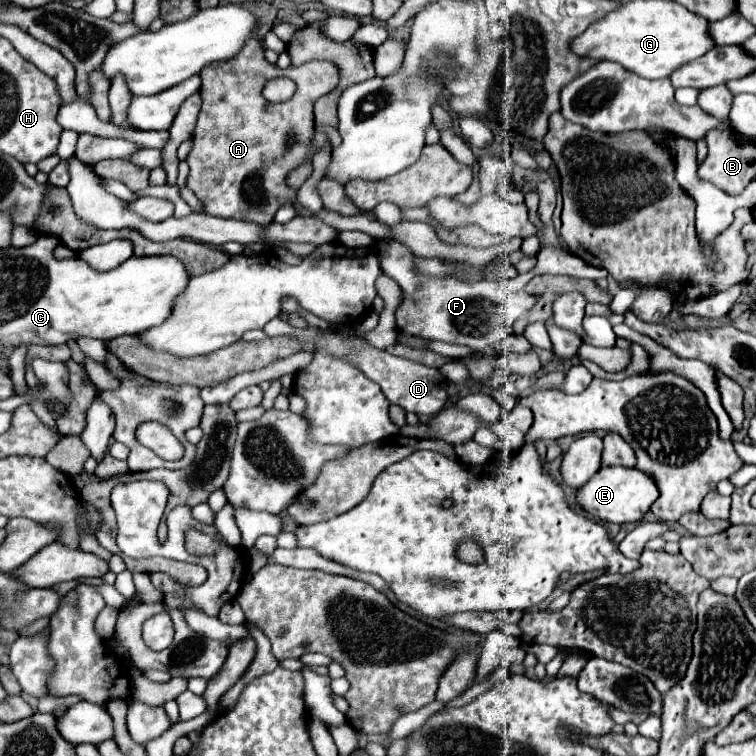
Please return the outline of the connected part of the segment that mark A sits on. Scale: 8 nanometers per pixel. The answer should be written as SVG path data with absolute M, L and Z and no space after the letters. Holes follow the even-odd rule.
M252 32L236 58L206 66L200 76L202 110L196 136L192 136L194 148L186 158L190 164L186 186L202 202L206 214L268 226L278 208L294 200L294 190L286 186L286 174L310 158L312 108L318 98L338 86L338 66L328 60L314 60L282 70L264 58L262 40ZM276 76L288 76L298 86L296 96L288 102L270 104L262 96L264 84Z

